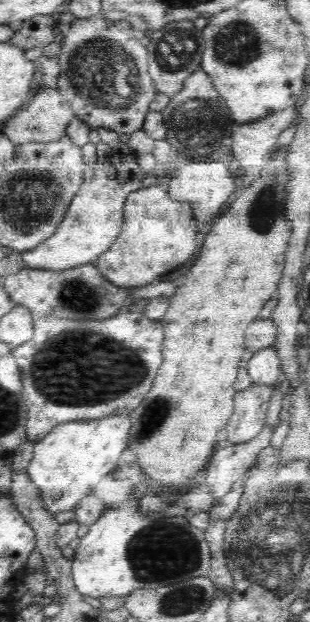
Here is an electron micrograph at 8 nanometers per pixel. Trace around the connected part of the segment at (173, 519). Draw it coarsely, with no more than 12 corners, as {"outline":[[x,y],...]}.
{"outline":[[131,494],[71,563],[83,596],[204,577],[204,530]]}

